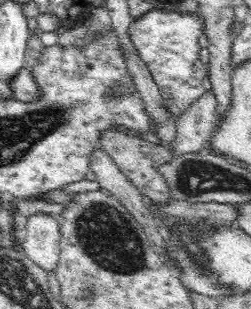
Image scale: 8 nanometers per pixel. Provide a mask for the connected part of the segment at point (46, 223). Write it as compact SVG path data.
M34 214L26 219L24 229L17 233L18 243L24 256L40 270L48 273L58 261L58 228L54 218L48 214Z

